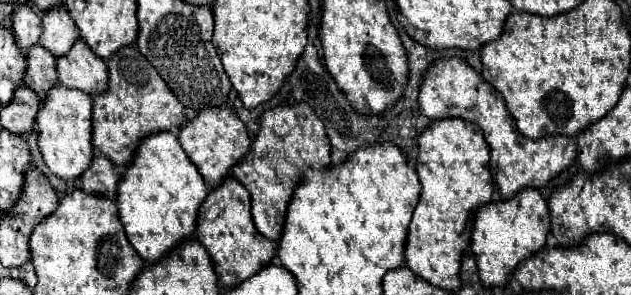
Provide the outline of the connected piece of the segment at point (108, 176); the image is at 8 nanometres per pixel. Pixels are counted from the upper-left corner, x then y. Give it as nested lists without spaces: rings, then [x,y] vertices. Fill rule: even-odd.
[[[95,156],[93,166],[81,176],[79,188],[87,194],[95,194],[99,198],[117,198],[117,184],[121,180],[123,172],[117,172],[117,166],[105,158],[105,156]]]

